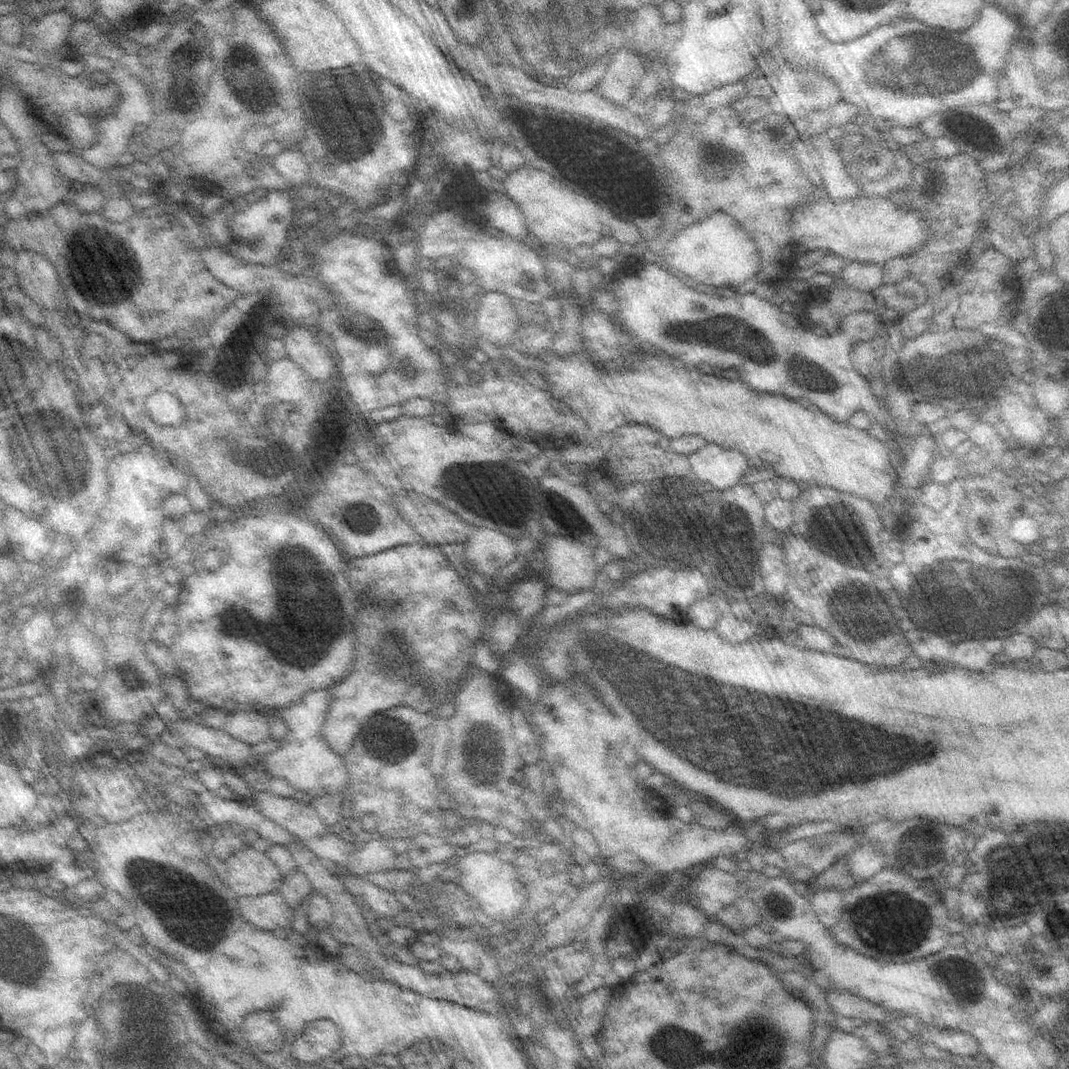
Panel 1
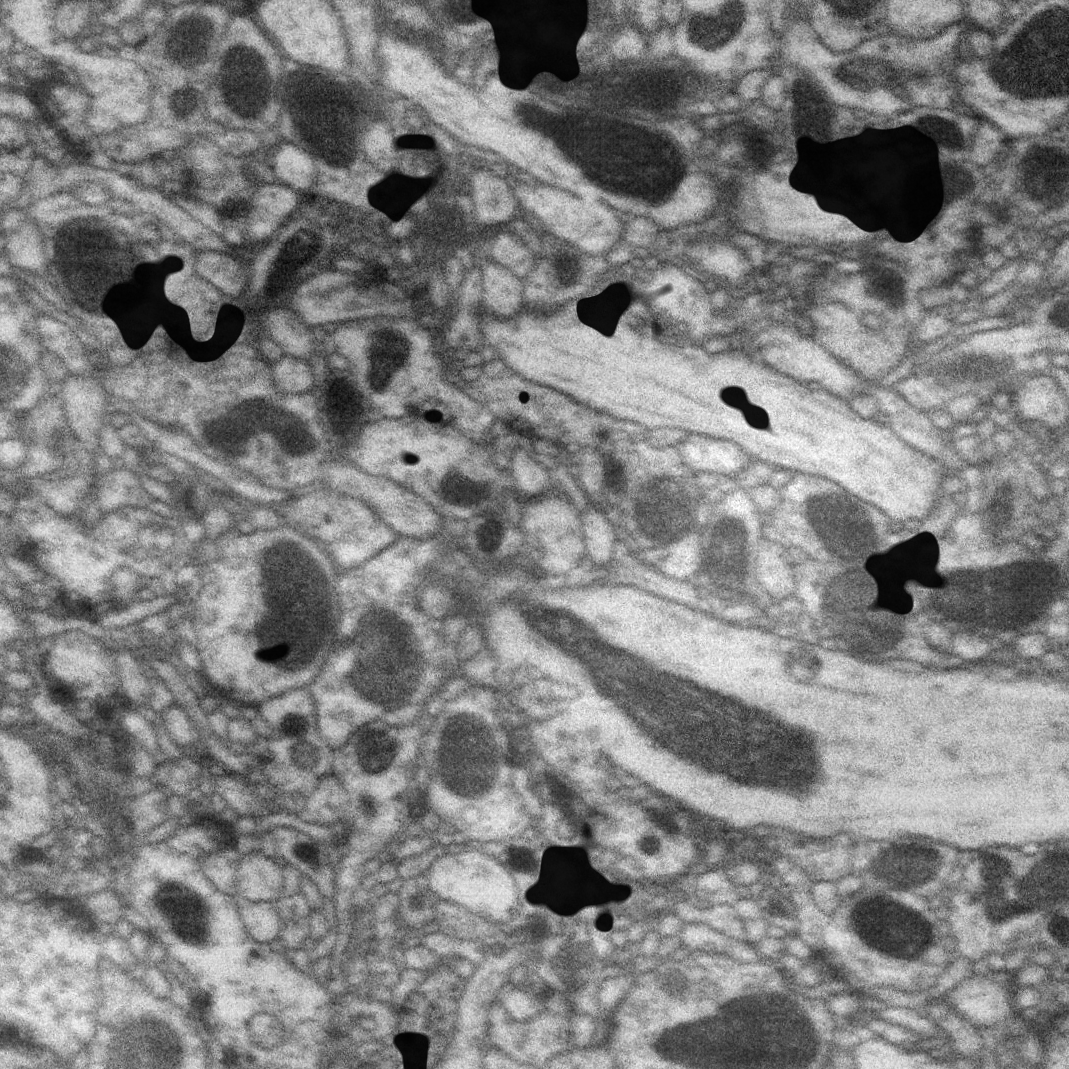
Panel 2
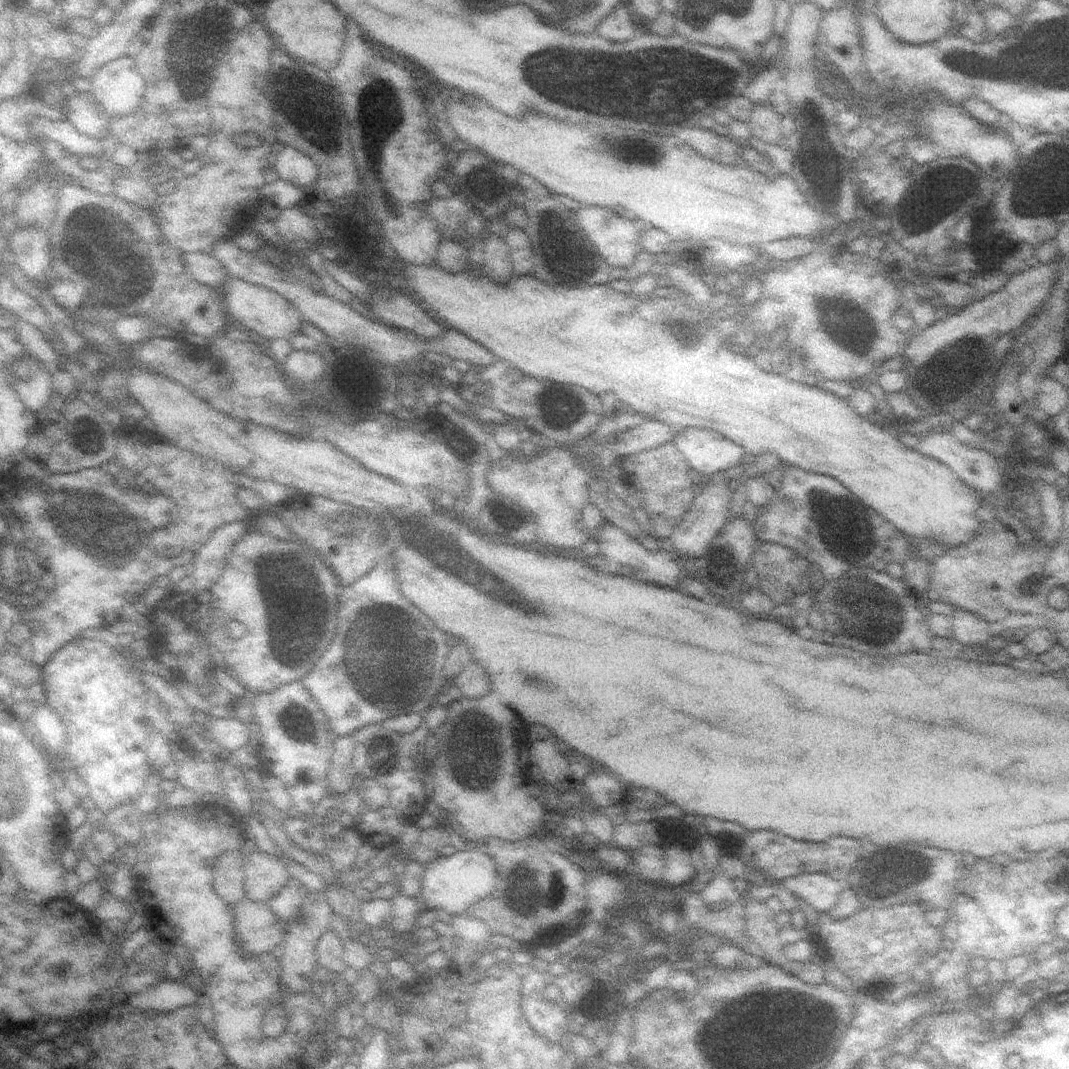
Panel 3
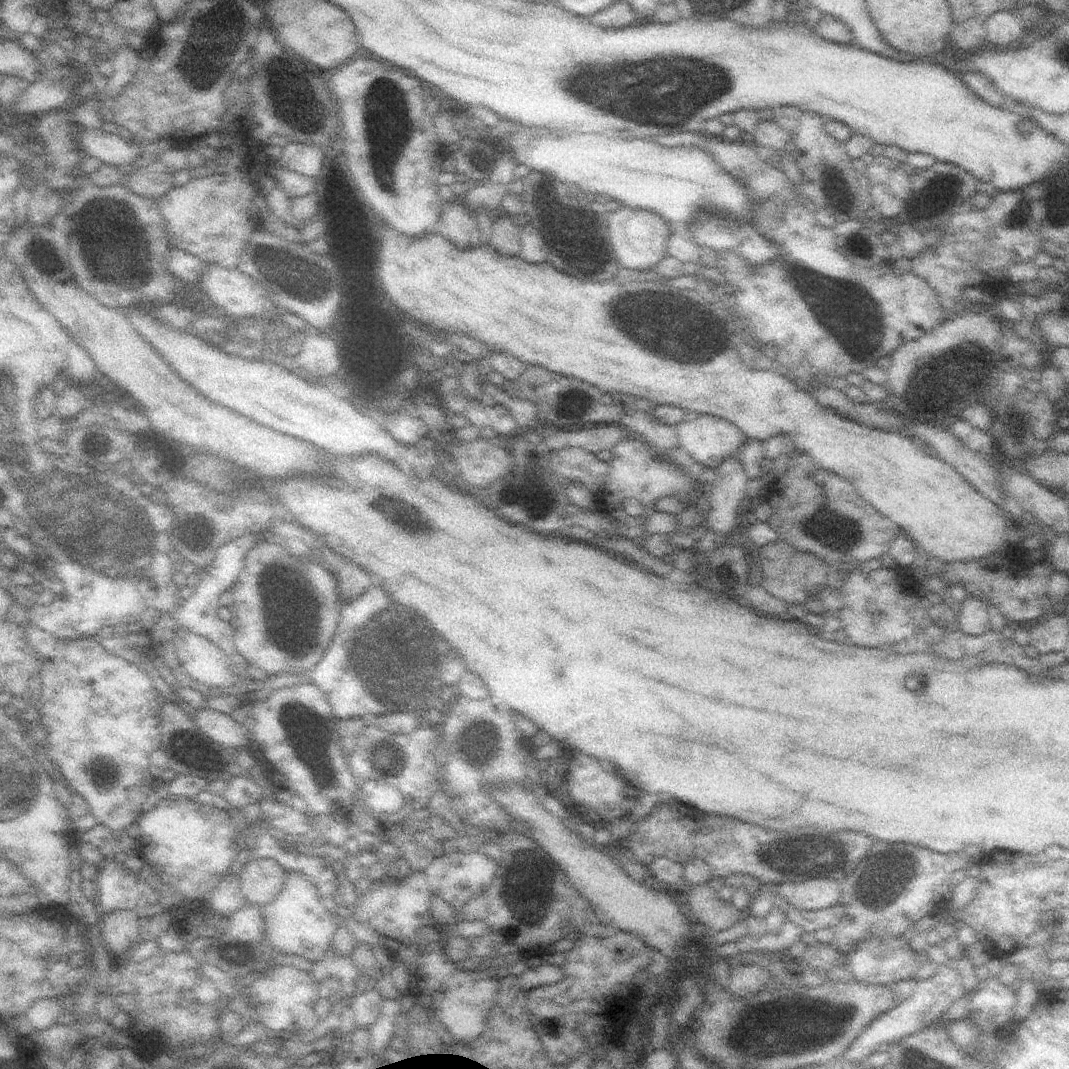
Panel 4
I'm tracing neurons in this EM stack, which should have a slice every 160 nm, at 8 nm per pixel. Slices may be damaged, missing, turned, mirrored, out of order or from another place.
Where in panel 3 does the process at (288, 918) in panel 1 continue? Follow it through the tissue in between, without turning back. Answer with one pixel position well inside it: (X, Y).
(260, 932)

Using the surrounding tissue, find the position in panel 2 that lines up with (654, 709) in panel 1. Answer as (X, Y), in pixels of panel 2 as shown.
(640, 710)

